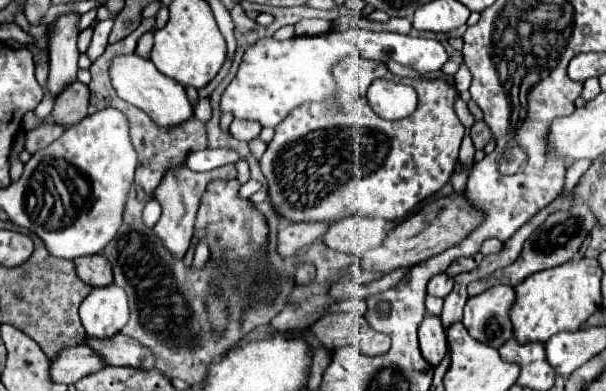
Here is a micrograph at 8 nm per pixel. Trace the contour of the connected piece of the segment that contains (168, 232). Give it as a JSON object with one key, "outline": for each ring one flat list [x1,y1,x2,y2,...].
{"outline":[[184,163,174,165,172,169,168,169,160,181,160,185,154,191,154,197,160,201,162,205,162,217,160,221,154,225,154,233,162,239,162,243,178,257,184,257,186,249,190,247,190,239,194,235,194,221,196,221,196,213,200,207,200,199,206,193,206,187,210,181,214,179,234,179,236,177,236,169,234,165,222,165,218,169,206,171,206,173,196,173,190,171]]}

